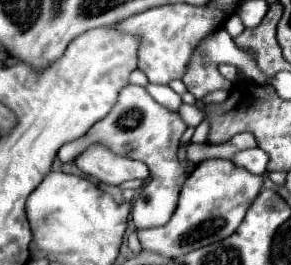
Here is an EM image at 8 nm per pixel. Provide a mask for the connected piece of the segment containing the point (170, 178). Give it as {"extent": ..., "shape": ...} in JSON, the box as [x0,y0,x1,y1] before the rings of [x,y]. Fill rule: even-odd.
{"extent":[57,85,193,229],"shape":[[[127,85],[123,87],[123,91],[119,93],[117,105],[111,109],[111,113],[107,117],[103,117],[101,121],[95,123],[95,127],[91,127],[81,139],[77,139],[75,143],[67,143],[59,149],[57,157],[63,163],[71,163],[75,159],[75,155],[81,155],[87,147],[99,143],[111,151],[115,151],[117,155],[129,157],[129,159],[137,159],[143,161],[149,167],[151,179],[149,183],[142,188],[142,194],[133,203],[131,209],[131,217],[137,229],[145,229],[145,227],[159,227],[165,225],[177,207],[177,199],[179,199],[179,191],[183,187],[183,183],[187,181],[189,173],[193,171],[193,163],[187,163],[185,159],[181,161],[177,157],[179,151],[179,143],[181,143],[181,135],[185,133],[187,125],[183,123],[183,119],[179,117],[179,113],[169,111],[167,107],[159,105],[145,87],[139,85]]]}

